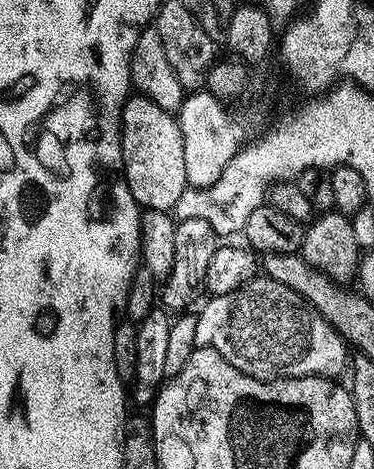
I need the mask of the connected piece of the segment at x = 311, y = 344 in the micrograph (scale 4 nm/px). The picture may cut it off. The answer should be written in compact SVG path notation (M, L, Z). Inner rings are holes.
M266 276L252 278L227 296L212 296L196 315L195 340L197 346L210 346L235 368L256 378L332 378L346 373L347 343L337 330L299 292L286 284Z

